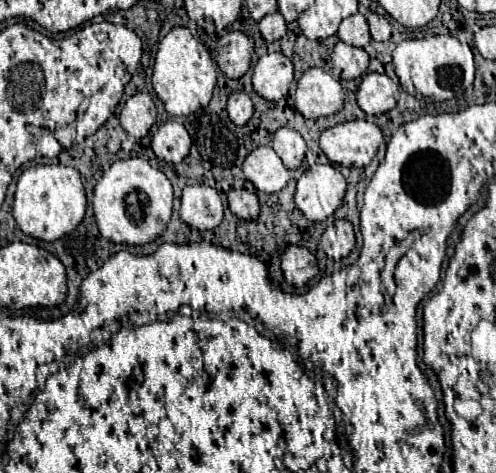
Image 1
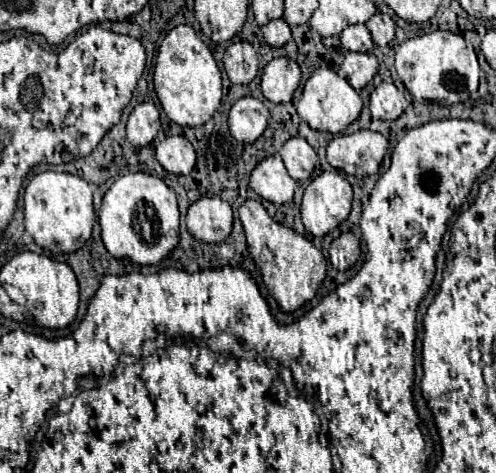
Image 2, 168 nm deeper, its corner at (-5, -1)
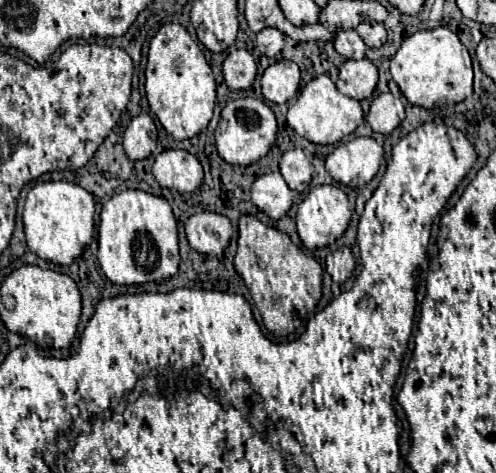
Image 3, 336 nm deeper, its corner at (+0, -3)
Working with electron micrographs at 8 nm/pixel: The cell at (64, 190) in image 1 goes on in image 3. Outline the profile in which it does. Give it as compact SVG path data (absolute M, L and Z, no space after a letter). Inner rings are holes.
M60 180L60 182L38 182L30 188L24 202L24 234L28 248L38 254L42 260L68 266L90 244L94 234L94 208L96 198L80 188L78 184Z

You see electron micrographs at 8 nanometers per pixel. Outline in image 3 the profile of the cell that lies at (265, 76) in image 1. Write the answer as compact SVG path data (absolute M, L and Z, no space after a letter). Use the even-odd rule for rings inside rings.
M278 60L264 70L260 84L266 100L284 104L300 88L300 68L292 60Z

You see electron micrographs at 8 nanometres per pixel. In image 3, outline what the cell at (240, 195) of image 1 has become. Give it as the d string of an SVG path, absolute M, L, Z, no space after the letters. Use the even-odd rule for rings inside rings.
M240 216L238 228L240 238L234 256L236 272L246 282L266 328L276 336L286 336L294 332L302 324L302 318L318 304L322 296L322 266L312 254L304 254L288 234L262 224L256 216Z

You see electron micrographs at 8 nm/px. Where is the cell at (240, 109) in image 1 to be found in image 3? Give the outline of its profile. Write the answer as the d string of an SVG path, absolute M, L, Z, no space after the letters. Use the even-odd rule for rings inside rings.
M256 98L232 100L222 108L220 122L218 122L218 128L216 128L214 136L216 136L218 154L226 162L238 164L238 166L248 166L248 164L260 160L262 156L266 156L268 150L272 148L274 140L276 140L274 112L264 102L260 102Z

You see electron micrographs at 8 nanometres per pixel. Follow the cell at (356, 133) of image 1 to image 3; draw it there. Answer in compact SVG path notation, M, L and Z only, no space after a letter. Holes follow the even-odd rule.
M358 136L338 144L326 156L326 170L336 182L360 188L374 178L382 158L384 150L374 138Z

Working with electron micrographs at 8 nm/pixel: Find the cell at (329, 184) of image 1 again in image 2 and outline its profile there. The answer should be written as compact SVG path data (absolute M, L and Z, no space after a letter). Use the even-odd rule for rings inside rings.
M323 172L307 186L301 204L301 218L307 232L325 236L333 232L351 212L353 190L341 172Z

